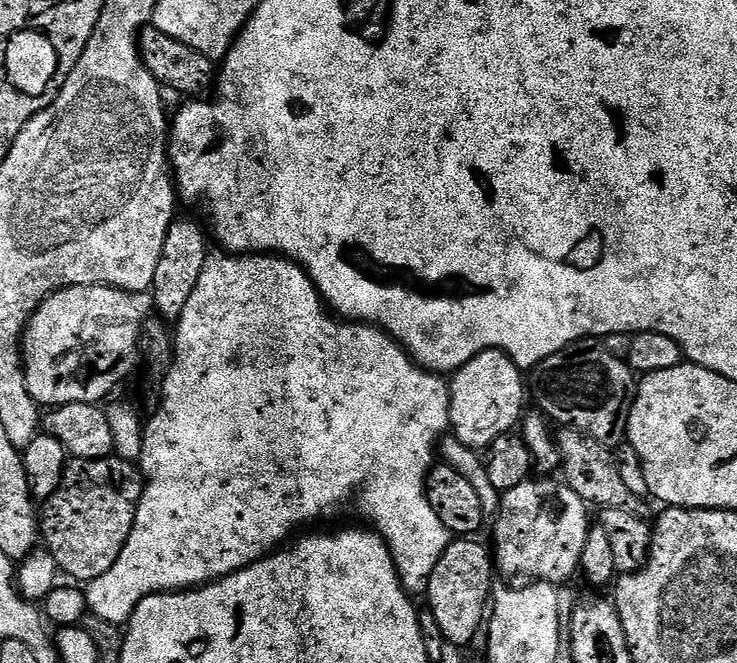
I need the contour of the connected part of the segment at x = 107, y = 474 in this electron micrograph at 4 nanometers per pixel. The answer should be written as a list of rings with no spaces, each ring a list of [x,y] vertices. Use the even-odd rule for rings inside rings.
[[[115,454],[101,460],[73,459],[67,465],[57,492],[42,508],[42,544],[56,560],[57,569],[63,575],[65,572],[76,579],[73,581],[87,582],[102,578],[102,574],[106,574],[106,570],[118,562],[118,554],[122,554],[122,546],[126,546],[126,538],[130,538],[130,530],[134,530],[134,518],[144,493],[144,481],[133,461],[121,460]]]

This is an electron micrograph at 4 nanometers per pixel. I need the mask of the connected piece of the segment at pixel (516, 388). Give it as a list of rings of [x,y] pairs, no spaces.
[[[486,350],[454,373],[450,394],[450,432],[467,448],[487,450],[503,432],[513,431],[521,423],[526,400],[526,376],[504,352]]]

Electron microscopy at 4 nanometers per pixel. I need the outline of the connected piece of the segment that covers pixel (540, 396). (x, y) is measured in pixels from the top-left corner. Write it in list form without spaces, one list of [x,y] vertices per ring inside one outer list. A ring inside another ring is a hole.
[[[591,339],[558,350],[536,365],[530,376],[531,399],[532,396],[536,399],[537,406],[545,412],[541,413],[549,421],[557,420],[557,425],[576,429],[607,446],[625,443],[637,387],[637,373],[633,372],[627,359],[615,356],[603,343]]]

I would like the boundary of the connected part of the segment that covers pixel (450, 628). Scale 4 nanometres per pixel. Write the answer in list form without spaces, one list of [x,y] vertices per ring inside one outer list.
[[[456,538],[449,544],[446,554],[438,558],[438,566],[434,566],[434,574],[428,583],[426,593],[426,607],[434,614],[438,626],[442,630],[445,641],[449,645],[471,645],[474,634],[485,627],[486,617],[490,612],[490,597],[494,591],[492,576],[494,577],[494,556],[487,543],[479,544],[476,538]]]

